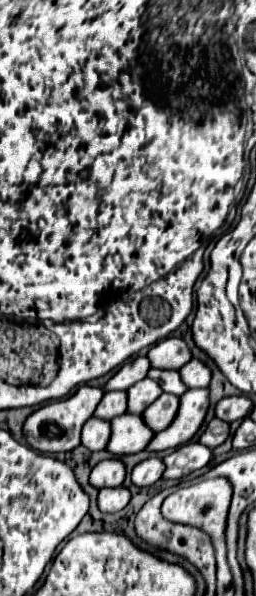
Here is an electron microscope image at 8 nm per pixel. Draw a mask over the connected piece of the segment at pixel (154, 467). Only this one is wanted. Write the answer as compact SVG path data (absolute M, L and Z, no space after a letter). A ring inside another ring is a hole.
M147 458L139 462L131 472L131 482L139 488L155 484L163 474L163 462L159 458Z

